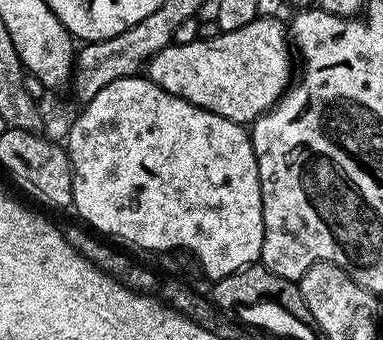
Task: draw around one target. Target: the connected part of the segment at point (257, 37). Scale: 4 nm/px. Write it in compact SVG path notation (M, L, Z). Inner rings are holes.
M258 17L236 31L219 32L218 37L211 41L199 39L183 45L171 43L150 60L144 70L145 76L164 91L196 107L207 109L224 119L234 121L237 125L245 126L247 123L253 123L273 105L278 104L278 100L292 81L292 77L290 78L292 45L288 40L287 26L281 25L280 22L278 17Z

